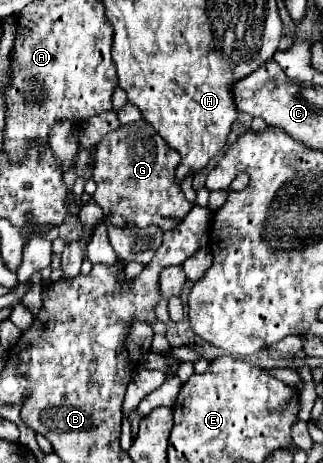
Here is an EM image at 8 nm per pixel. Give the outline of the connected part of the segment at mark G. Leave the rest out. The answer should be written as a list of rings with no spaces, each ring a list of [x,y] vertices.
[[[139,120],[127,126],[119,126],[97,144],[93,168],[97,190],[93,200],[103,208],[107,222],[115,226],[145,228],[157,224],[163,232],[167,232],[169,228],[177,226],[193,208],[175,182],[177,166],[179,152],[167,146],[167,142],[153,130],[149,122]]]

